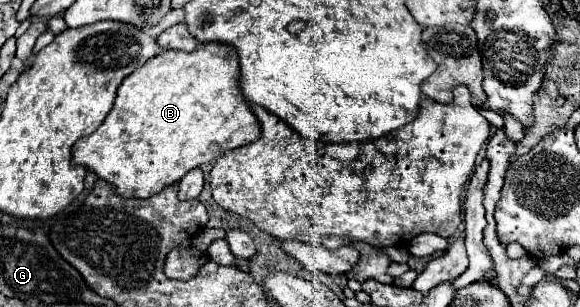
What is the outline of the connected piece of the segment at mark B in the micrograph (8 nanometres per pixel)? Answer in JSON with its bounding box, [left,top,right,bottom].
[73,42,261,198]

